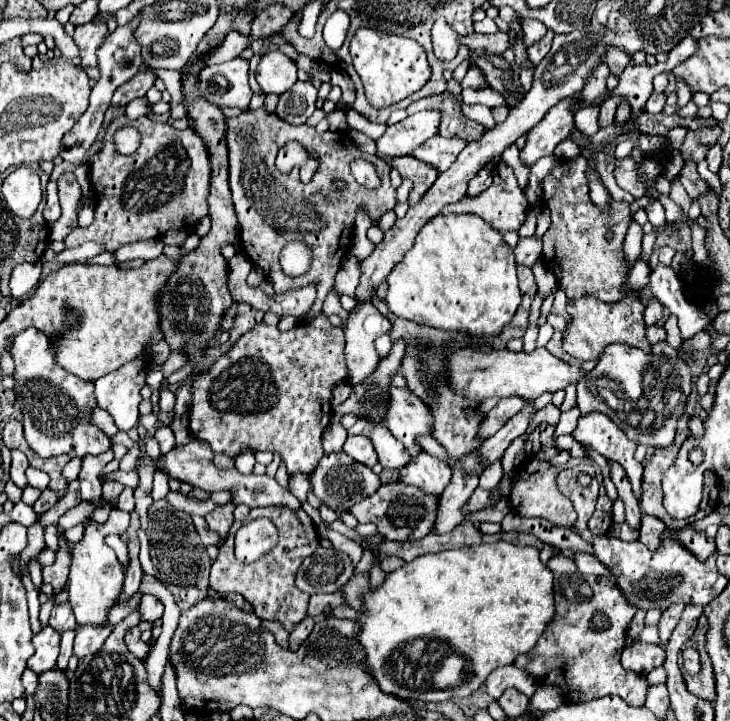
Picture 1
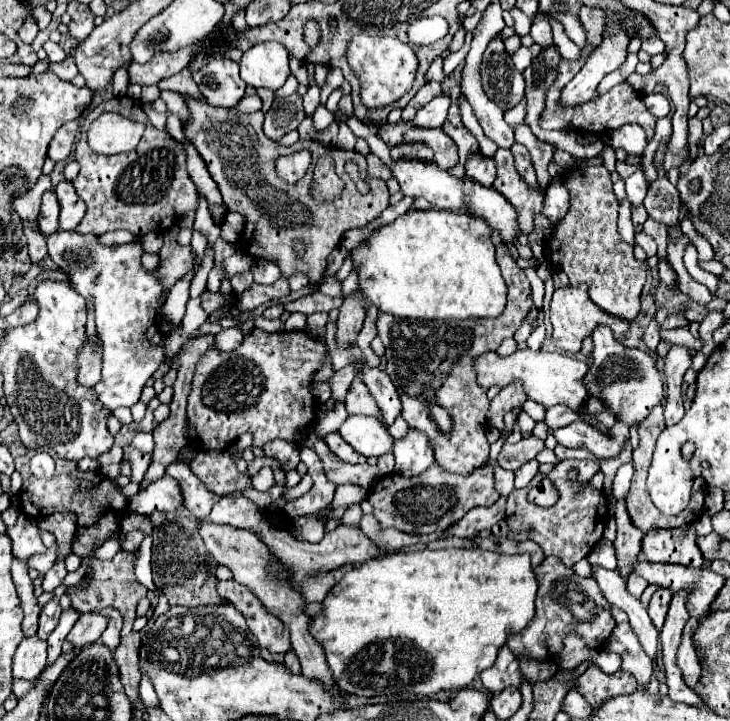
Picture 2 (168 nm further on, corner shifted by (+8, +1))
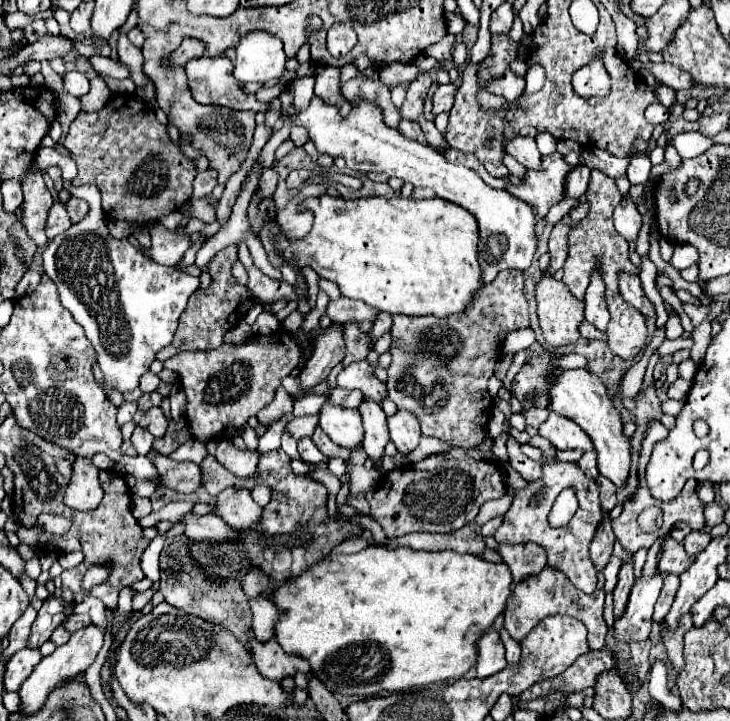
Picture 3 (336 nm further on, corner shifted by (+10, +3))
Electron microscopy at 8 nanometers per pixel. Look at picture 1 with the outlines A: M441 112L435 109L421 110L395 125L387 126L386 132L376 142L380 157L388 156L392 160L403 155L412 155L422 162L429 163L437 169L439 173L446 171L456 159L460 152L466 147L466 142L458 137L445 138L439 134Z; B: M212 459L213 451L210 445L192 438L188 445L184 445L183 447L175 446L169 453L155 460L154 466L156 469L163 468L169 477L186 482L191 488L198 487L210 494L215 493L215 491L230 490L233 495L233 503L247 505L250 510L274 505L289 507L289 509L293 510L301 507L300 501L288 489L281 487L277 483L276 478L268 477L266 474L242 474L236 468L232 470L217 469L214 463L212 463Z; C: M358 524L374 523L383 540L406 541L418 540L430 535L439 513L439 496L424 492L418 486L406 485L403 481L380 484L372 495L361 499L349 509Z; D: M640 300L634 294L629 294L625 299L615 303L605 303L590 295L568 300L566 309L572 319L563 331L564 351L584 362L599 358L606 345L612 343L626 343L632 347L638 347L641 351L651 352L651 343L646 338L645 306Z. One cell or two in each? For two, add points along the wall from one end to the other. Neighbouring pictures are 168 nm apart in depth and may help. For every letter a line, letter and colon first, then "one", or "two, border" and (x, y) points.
A: two, border (438, 134), (436, 133), (422, 142), (411, 154)
B: one
C: one
D: one

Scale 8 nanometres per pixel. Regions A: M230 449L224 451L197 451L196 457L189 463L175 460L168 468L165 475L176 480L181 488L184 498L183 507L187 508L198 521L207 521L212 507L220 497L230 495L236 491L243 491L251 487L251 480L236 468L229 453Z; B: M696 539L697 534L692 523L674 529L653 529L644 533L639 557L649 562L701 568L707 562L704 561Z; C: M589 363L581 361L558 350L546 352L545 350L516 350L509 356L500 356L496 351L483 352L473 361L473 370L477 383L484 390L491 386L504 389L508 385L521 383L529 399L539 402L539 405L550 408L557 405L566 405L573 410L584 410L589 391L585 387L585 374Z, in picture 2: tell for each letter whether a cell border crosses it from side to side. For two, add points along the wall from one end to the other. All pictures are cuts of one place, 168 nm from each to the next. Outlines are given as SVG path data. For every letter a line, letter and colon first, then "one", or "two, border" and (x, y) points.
A: two, border (189, 463), (191, 471), (212, 492), (221, 496)
B: one
C: one

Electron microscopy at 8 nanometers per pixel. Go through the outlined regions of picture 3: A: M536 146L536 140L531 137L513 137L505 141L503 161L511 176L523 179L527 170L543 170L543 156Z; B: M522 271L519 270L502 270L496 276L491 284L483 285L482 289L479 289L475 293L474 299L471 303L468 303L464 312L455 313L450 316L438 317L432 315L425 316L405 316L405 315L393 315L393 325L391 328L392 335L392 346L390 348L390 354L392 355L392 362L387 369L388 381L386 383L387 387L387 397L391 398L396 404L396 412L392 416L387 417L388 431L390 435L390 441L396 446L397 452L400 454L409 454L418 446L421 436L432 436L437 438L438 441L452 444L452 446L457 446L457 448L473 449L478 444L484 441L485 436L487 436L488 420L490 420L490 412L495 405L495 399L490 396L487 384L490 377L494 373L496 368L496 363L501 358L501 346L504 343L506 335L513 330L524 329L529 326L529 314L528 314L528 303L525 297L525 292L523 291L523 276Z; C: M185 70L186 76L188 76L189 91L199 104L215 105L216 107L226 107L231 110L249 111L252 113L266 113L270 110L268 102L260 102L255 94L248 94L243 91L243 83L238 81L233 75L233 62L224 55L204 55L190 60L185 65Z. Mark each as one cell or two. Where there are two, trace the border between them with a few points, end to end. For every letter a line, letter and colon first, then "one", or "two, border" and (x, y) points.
A: two, border (506, 154), (512, 156), (527, 169)
B: two, border (397, 409), (402, 408), (409, 411), (415, 417), (420, 426), (421, 435)
C: one

